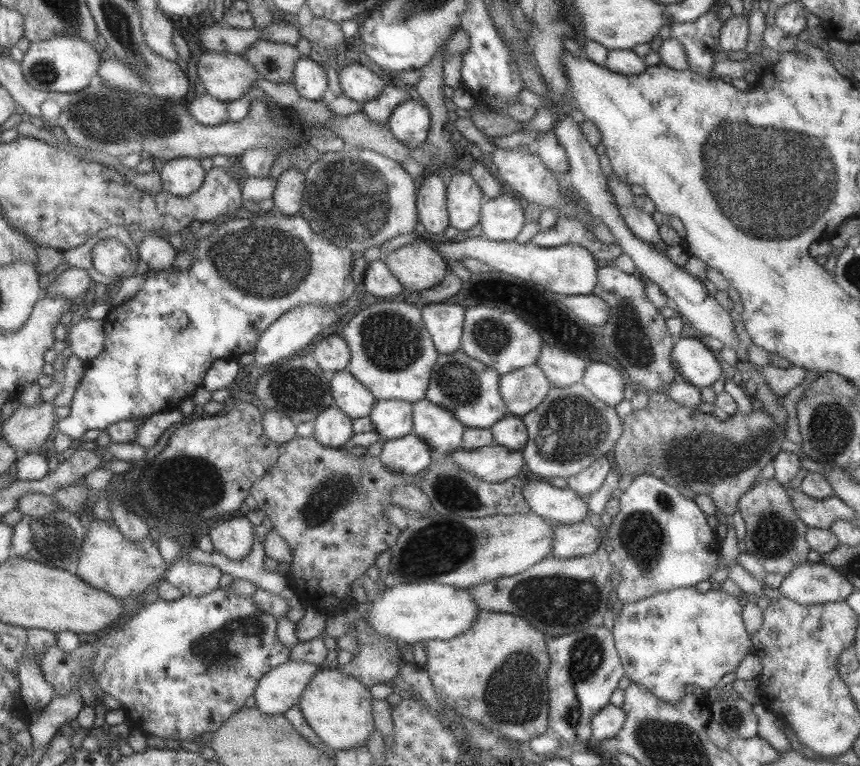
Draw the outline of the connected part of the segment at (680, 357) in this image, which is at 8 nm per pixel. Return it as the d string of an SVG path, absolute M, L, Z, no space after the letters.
M675 338L669 360L676 376L697 388L711 386L720 375L717 358L699 338Z

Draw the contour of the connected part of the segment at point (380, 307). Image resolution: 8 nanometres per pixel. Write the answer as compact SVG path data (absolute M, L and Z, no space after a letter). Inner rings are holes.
M377 302L359 310L341 330L350 350L349 371L375 399L410 403L424 399L430 370L439 353L425 330L421 309L405 302Z

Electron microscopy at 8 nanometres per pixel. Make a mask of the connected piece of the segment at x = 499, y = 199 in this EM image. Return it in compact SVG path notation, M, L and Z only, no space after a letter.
M504 192L503 195L486 198L480 206L479 225L484 239L514 241L526 224L520 200Z

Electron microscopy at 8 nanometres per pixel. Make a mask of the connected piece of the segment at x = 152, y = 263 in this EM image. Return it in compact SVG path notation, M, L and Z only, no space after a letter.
M151 235L143 238L138 244L138 258L148 266L148 271L169 271L174 270L176 249L169 244L167 237L154 238Z

